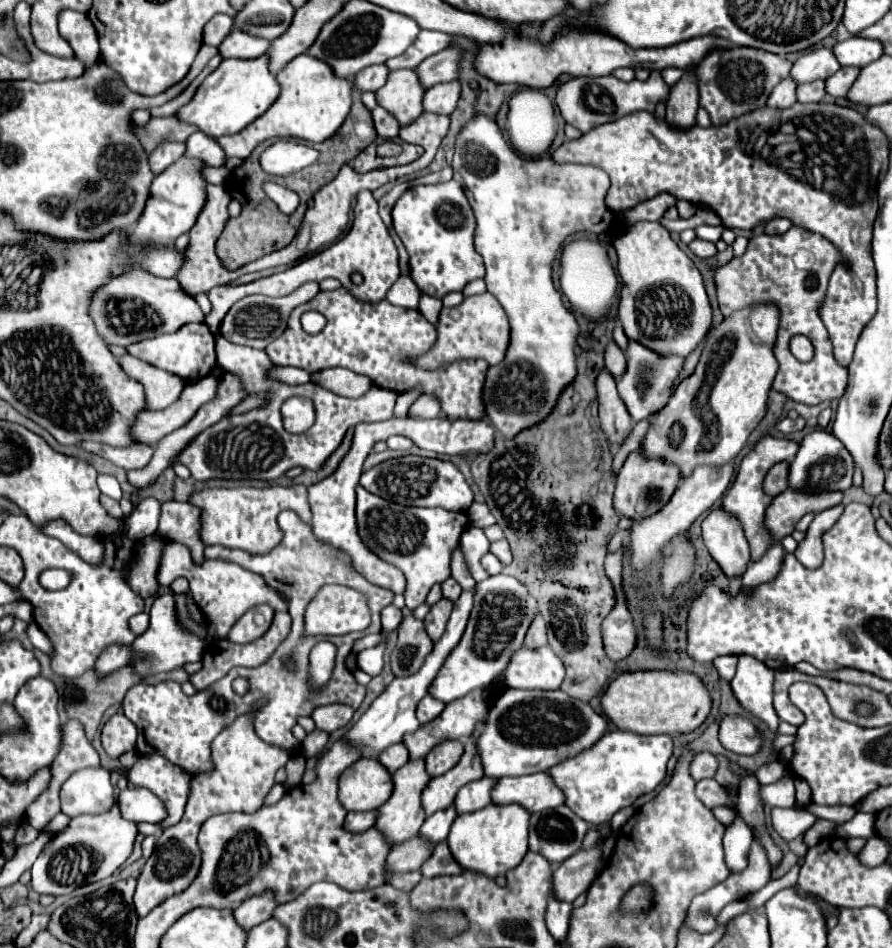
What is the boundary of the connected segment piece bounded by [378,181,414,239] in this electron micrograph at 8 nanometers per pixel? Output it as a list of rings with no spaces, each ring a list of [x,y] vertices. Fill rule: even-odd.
[[[402,181],[402,183],[398,183],[390,193],[386,193],[378,203],[380,203],[380,217],[382,217],[382,221],[384,221],[384,225],[388,227],[388,231],[390,231],[390,235],[392,235],[392,239],[396,239],[396,231],[394,231],[394,227],[392,227],[392,217],[390,217],[390,213],[392,213],[392,207],[394,207],[394,203],[396,203],[396,199],[408,189],[408,187],[412,187],[414,183],[410,181],[410,183],[406,183],[406,181]]]

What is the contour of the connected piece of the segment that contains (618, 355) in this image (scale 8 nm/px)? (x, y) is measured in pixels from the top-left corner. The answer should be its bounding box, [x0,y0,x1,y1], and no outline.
[604,341,626,379]

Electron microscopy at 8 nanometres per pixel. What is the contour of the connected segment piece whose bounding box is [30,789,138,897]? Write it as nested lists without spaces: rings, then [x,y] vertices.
[[[118,789],[114,791],[114,805],[108,813],[100,815],[78,815],[72,817],[70,823],[56,833],[48,843],[46,849],[38,855],[32,865],[32,881],[30,887],[36,893],[44,895],[68,895],[82,885],[90,885],[110,877],[118,871],[124,861],[130,857],[134,839],[138,835],[138,823],[126,821],[118,809]]]

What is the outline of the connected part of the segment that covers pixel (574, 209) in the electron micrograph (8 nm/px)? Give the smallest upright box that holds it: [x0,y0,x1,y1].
[452,115,618,437]

